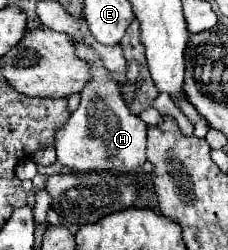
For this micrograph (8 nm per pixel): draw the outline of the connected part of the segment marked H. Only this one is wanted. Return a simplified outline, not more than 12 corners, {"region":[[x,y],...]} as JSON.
{"region":[[92,46],[80,108],[54,134],[72,172],[142,172],[146,124]]}

